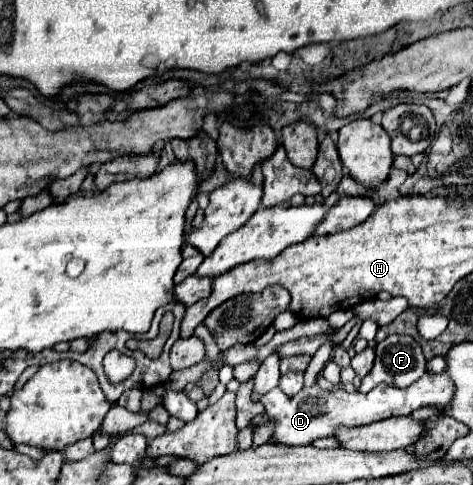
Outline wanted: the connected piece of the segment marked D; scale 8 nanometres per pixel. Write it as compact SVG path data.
M426 373L406 389L378 385L368 393L360 393L360 391L348 393L344 389L324 391L314 383L312 387L304 387L298 395L286 397L276 387L274 391L262 395L260 403L266 407L268 421L272 421L276 425L274 433L272 433L274 443L288 445L288 447L306 447L306 445L314 443L316 439L334 437L338 427L360 427L360 425L388 419L388 417L410 415L414 409L418 409L422 405L438 405L444 409L448 405L448 401L452 399L452 393L454 393L454 383L446 373L438 373L438 375Z

